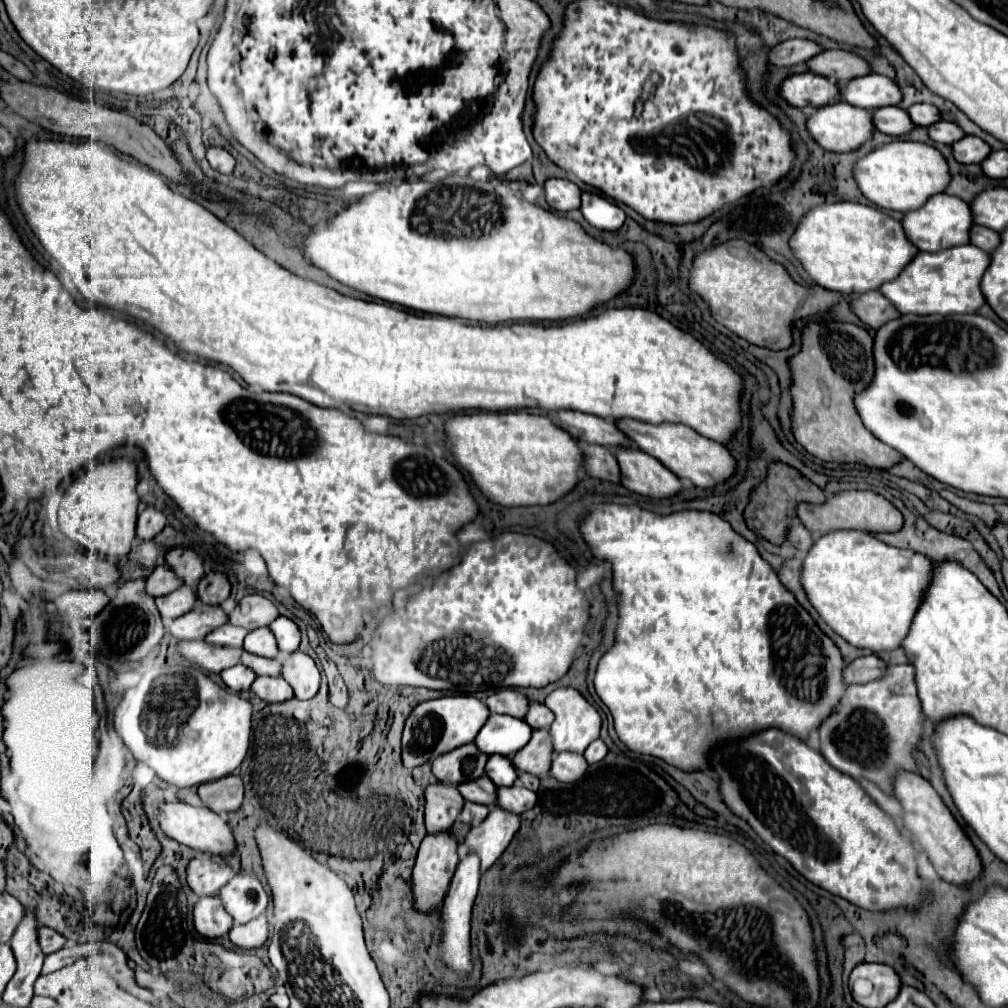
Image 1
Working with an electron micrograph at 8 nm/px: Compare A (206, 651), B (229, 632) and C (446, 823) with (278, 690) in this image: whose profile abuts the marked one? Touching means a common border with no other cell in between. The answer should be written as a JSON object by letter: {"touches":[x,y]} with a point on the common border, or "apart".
{"A":"apart","B":"apart","C":"apart"}

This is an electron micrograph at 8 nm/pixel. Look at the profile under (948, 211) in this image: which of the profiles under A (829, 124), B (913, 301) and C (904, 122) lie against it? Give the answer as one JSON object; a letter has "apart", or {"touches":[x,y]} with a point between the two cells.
{"A":"apart","B":{"touches":[943,249]},"C":"apart"}

